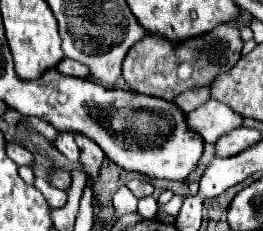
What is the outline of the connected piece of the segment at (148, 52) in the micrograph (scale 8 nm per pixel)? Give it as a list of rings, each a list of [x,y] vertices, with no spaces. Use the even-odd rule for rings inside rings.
[[[221,24],[213,32],[203,34],[201,38],[191,38],[189,42],[181,42],[181,44],[165,42],[165,38],[147,34],[125,56],[123,78],[133,92],[173,100],[177,94],[181,94],[181,90],[209,86],[209,80],[213,80],[217,74],[231,70],[241,58],[241,48],[243,48],[243,40],[239,38],[239,30],[233,24]],[[181,64],[189,64],[193,68],[191,76],[185,80],[179,78],[177,72]]]

